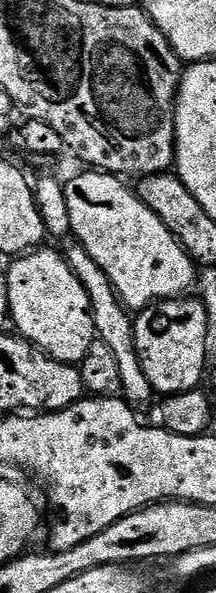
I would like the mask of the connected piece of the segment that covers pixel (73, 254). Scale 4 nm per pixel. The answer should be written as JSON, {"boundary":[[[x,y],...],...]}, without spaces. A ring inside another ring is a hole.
{"boundary":[[[76,241],[70,243],[69,248],[64,248],[64,257],[71,265],[71,269],[79,277],[79,281],[83,281],[87,289],[100,342],[106,343],[115,353],[115,361],[119,361],[119,369],[121,370],[120,386],[122,388],[137,387],[137,391],[141,391],[141,395],[145,395],[145,380],[149,377],[142,364],[141,356],[137,353],[137,346],[133,343],[134,320],[131,319],[128,323],[125,323],[125,319],[130,316],[130,312],[128,310],[117,311],[118,303],[113,303],[113,297],[117,294],[117,289],[115,287],[109,291],[114,286],[113,282],[110,280],[105,283],[105,279],[101,279],[101,275],[105,272],[104,268],[97,271],[99,264],[93,267],[96,261],[87,253],[87,249]]]}

